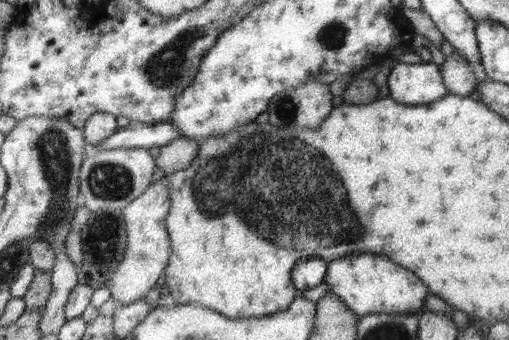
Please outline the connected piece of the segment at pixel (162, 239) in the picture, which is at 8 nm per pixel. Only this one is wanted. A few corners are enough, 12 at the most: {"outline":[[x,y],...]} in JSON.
{"outline":[[165,175],[122,209],[127,250],[109,277],[118,306],[166,273]]}

